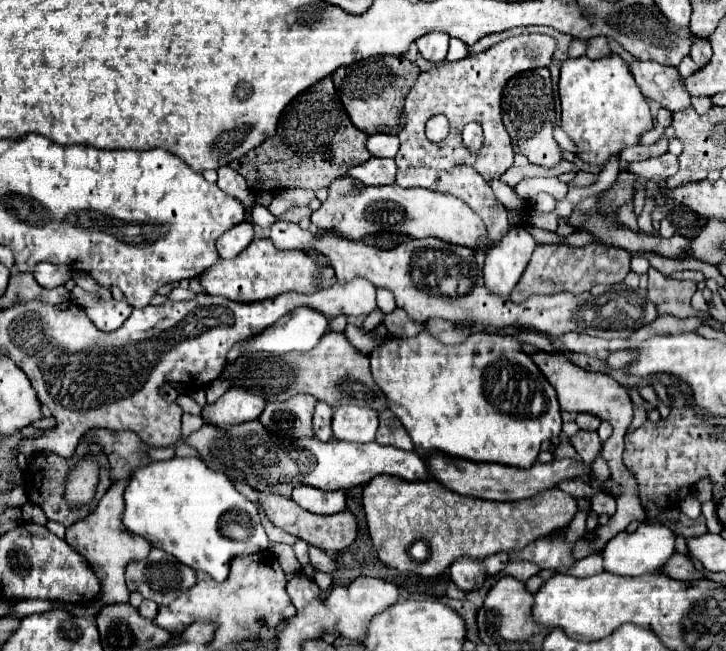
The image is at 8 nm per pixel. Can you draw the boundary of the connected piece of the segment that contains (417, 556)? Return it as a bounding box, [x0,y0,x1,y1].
[409,542,429,562]

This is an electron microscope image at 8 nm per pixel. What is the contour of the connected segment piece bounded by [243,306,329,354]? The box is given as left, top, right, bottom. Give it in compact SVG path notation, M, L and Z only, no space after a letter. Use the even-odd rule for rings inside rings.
M299 306L285 314L285 318L279 318L271 328L265 328L263 334L243 348L243 354L249 354L249 350L265 350L275 354L311 350L325 334L327 322L329 318L315 308Z

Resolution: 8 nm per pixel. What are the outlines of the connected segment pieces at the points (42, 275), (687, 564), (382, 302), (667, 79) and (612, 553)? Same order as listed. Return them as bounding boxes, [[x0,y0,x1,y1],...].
[[33,262,71,288],[661,554,705,582],[377,288,397,314],[627,62,691,112],[601,524,675,576]]

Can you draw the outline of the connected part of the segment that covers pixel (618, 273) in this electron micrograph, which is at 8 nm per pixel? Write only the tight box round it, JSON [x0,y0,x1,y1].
[511,244,631,304]

